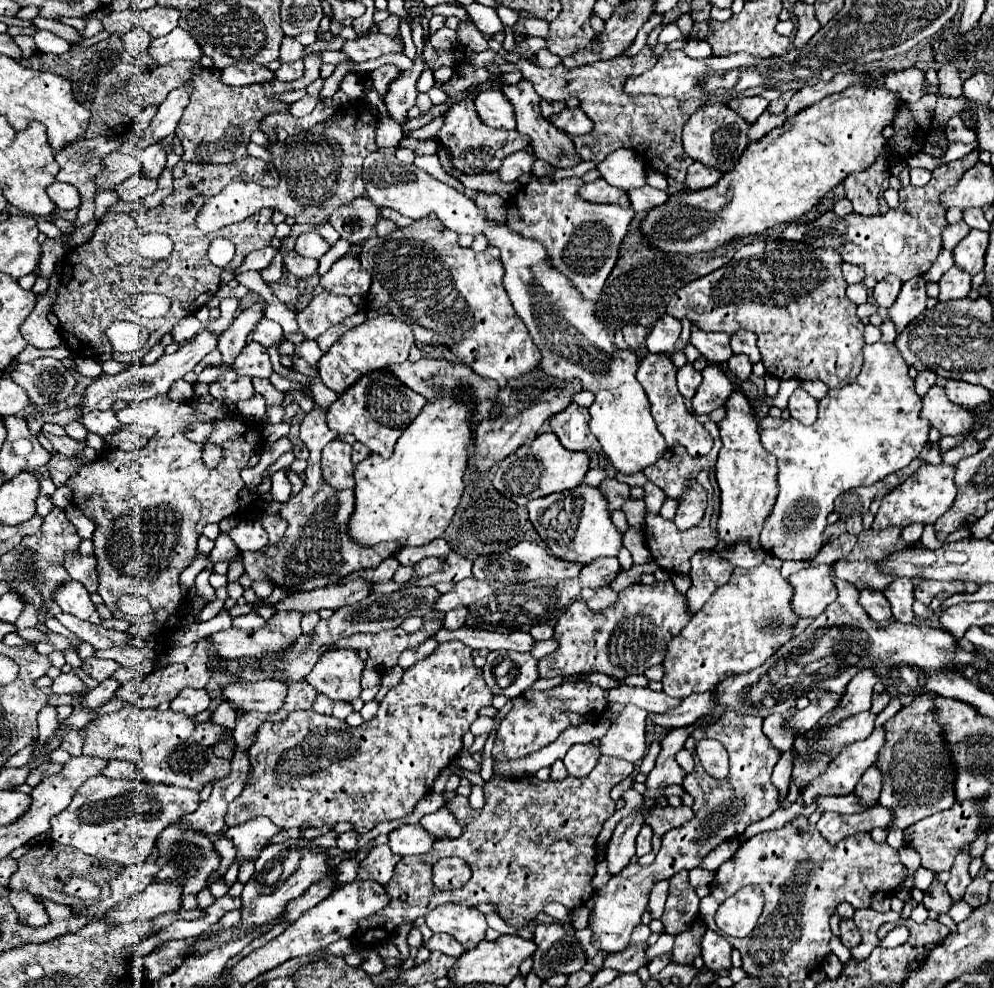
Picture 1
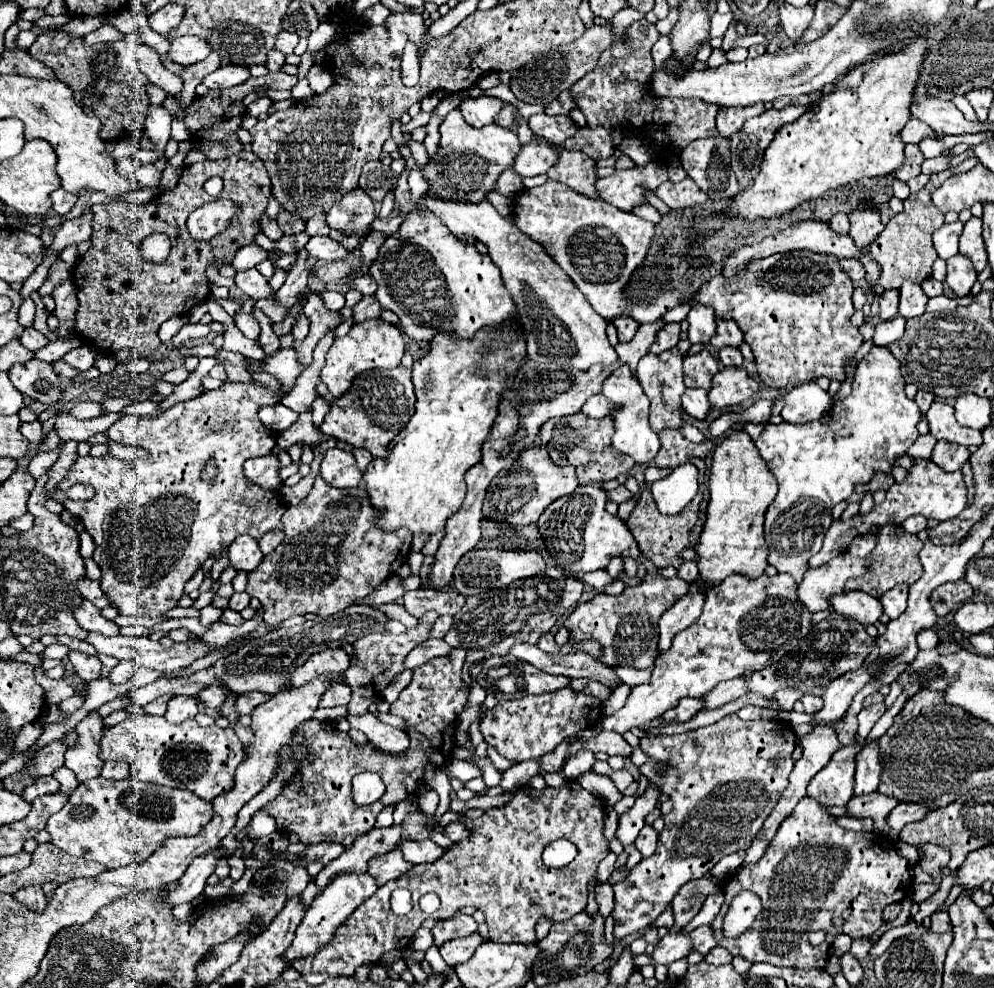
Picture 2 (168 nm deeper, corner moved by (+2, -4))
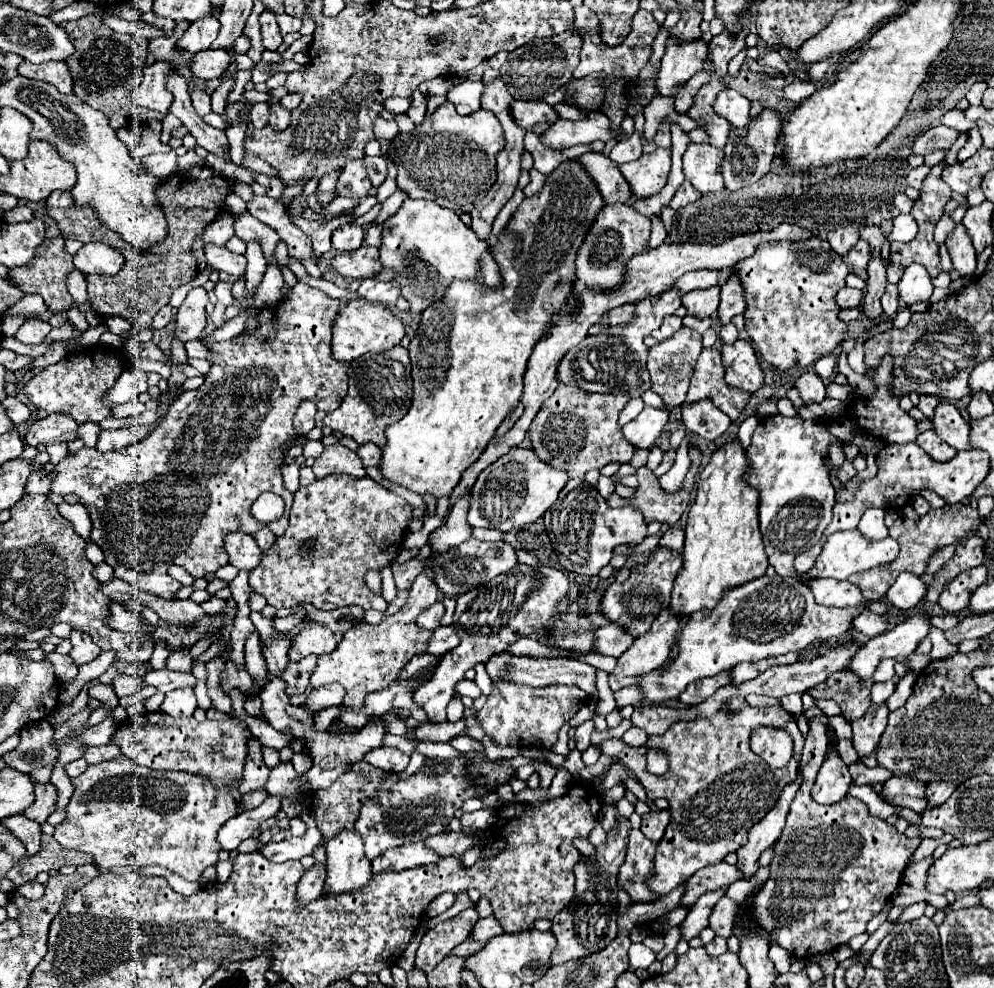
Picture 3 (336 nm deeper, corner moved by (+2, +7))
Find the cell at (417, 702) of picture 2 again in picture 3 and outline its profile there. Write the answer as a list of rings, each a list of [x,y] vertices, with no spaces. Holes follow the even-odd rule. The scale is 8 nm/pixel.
[[[361,760],[361,762],[353,764],[351,772],[343,774],[331,788],[311,794],[311,810],[317,816],[317,828],[321,830],[321,834],[325,838],[333,838],[339,830],[351,830],[355,820],[359,818],[359,808],[361,808],[363,800],[375,798],[377,788],[383,782],[383,776],[385,776],[383,770],[377,770],[377,768],[369,766],[365,760]]]

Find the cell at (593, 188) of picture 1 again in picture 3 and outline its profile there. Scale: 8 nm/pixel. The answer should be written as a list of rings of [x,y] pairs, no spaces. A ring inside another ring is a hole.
[[[657,148],[651,154],[643,154],[635,162],[627,162],[627,164],[619,166],[621,174],[625,176],[625,180],[629,182],[631,190],[633,190],[633,198],[647,198],[647,196],[657,194],[667,184],[669,168],[671,168],[671,148]]]

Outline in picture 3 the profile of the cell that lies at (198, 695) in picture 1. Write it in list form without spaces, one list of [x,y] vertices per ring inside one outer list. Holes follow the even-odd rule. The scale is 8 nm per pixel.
[[[179,688],[179,690],[171,690],[165,694],[165,700],[161,704],[161,712],[169,714],[173,718],[187,718],[193,716],[193,712],[197,710],[197,700],[191,688]]]

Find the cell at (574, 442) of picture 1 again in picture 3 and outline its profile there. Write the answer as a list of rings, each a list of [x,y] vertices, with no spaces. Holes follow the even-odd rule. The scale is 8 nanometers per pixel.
[[[559,384],[555,394],[543,402],[539,414],[531,422],[531,448],[551,468],[565,470],[569,478],[585,478],[587,470],[601,470],[609,462],[629,462],[635,446],[627,442],[617,422],[619,412],[631,398],[625,394],[587,394],[581,388]]]

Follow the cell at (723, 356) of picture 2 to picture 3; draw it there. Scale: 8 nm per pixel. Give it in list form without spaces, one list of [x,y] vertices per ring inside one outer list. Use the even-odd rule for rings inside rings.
[[[725,324],[725,326],[721,326],[719,338],[721,338],[721,342],[725,342],[725,344],[733,344],[733,342],[737,340],[737,328],[735,328],[735,324]]]

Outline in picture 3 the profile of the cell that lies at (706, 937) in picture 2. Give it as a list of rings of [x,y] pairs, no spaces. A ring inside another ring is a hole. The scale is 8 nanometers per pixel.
[[[725,896],[715,906],[715,910],[713,910],[711,918],[709,918],[709,926],[715,930],[717,936],[729,938],[733,934],[733,928],[735,928],[737,912],[739,912],[739,902]]]

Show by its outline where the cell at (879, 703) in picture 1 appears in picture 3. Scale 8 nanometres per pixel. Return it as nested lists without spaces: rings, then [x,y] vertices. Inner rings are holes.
[[[843,670],[835,676],[829,676],[823,684],[811,688],[813,698],[833,700],[841,708],[841,716],[847,722],[853,722],[865,714],[871,704],[871,686],[873,680],[859,680],[853,672]]]

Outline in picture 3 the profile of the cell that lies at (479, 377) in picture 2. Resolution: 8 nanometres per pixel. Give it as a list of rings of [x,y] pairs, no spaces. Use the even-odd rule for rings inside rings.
[[[565,160],[561,162],[545,180],[543,188],[539,194],[531,196],[531,198],[525,198],[521,202],[521,206],[513,212],[511,220],[507,222],[505,230],[497,236],[497,242],[491,244],[491,252],[495,256],[495,262],[499,264],[499,274],[503,278],[503,288],[501,290],[489,290],[489,288],[483,288],[483,284],[475,284],[473,280],[455,280],[455,284],[451,284],[443,298],[437,300],[435,304],[431,304],[429,308],[423,310],[421,314],[421,324],[417,328],[417,334],[413,336],[411,344],[409,344],[409,356],[411,356],[411,376],[413,376],[413,402],[411,402],[411,408],[409,412],[393,426],[387,426],[385,428],[385,438],[387,438],[387,444],[383,446],[383,460],[381,460],[381,466],[379,470],[383,472],[383,476],[387,480],[391,480],[393,484],[401,484],[417,494],[425,494],[429,492],[433,498],[449,498],[453,488],[459,484],[459,478],[463,474],[465,468],[469,468],[479,456],[481,452],[485,450],[485,446],[491,442],[491,438],[495,436],[499,424],[511,414],[511,408],[517,408],[519,404],[519,398],[521,398],[521,392],[523,392],[523,374],[525,374],[525,368],[527,368],[527,360],[533,352],[533,346],[537,344],[537,340],[547,332],[547,326],[551,322],[551,318],[561,310],[561,306],[565,304],[567,296],[571,294],[571,290],[575,288],[575,282],[577,282],[577,276],[575,276],[575,258],[577,258],[577,252],[583,244],[583,236],[587,236],[587,228],[591,228],[591,224],[595,222],[595,216],[597,212],[601,212],[603,208],[603,198],[599,196],[597,188],[595,188],[595,182],[585,174],[585,168],[575,162],[575,160]],[[517,242],[521,242],[521,254],[515,256],[515,250],[517,250]]]

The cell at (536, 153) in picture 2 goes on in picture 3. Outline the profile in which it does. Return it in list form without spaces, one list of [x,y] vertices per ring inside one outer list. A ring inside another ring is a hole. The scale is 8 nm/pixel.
[[[585,110],[581,120],[557,120],[543,136],[541,142],[553,150],[571,148],[575,144],[593,144],[597,140],[609,142],[611,138],[621,136],[621,128],[617,134],[611,132],[611,120],[599,110]]]

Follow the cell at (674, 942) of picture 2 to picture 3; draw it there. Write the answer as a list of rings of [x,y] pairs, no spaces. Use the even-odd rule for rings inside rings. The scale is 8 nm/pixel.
[[[727,886],[715,890],[715,892],[705,892],[689,910],[685,922],[681,924],[681,930],[683,930],[683,938],[685,940],[691,940],[695,936],[699,936],[699,932],[707,926],[707,920],[715,908],[715,904],[725,896],[727,892]]]

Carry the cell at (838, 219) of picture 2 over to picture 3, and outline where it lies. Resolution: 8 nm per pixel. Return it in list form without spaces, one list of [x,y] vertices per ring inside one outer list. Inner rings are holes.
[[[853,224],[847,226],[839,226],[837,230],[831,230],[827,234],[827,240],[831,244],[831,248],[839,254],[839,256],[847,256],[847,252],[857,244],[859,240],[859,230]]]

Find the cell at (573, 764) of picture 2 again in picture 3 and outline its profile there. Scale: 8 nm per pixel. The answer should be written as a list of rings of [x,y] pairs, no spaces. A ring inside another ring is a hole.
[[[587,720],[585,724],[581,724],[577,730],[575,730],[575,746],[579,752],[585,752],[589,746],[591,746],[591,732],[595,730],[593,726],[593,720]]]

